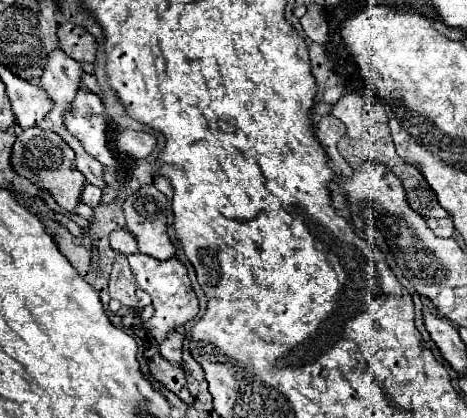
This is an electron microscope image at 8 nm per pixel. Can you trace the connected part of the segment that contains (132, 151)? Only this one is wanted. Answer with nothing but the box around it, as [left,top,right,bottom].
[117,130,155,158]

